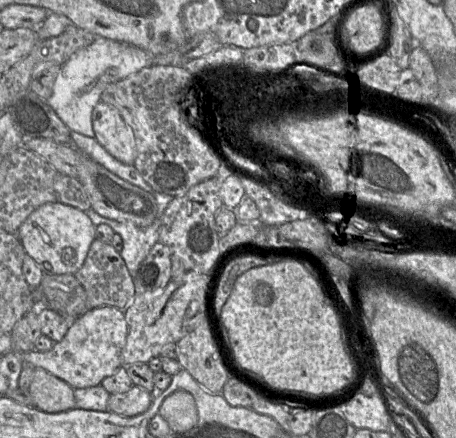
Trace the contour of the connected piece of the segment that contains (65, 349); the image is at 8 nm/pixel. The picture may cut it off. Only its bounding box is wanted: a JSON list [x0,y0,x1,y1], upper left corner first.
[22,306,127,389]

